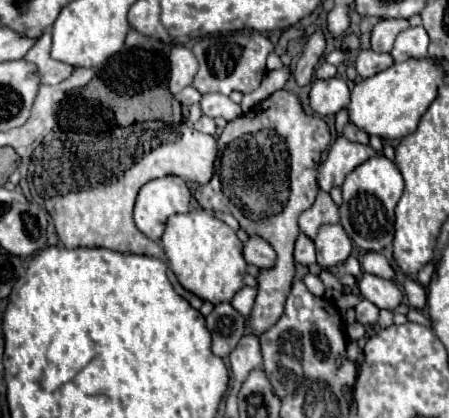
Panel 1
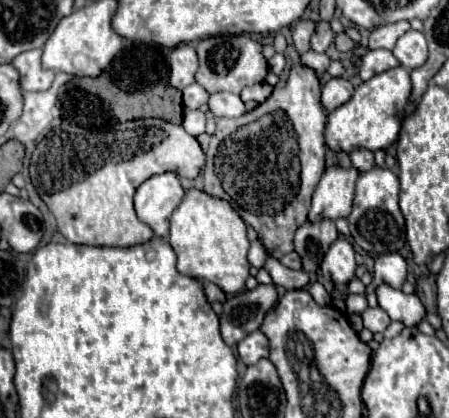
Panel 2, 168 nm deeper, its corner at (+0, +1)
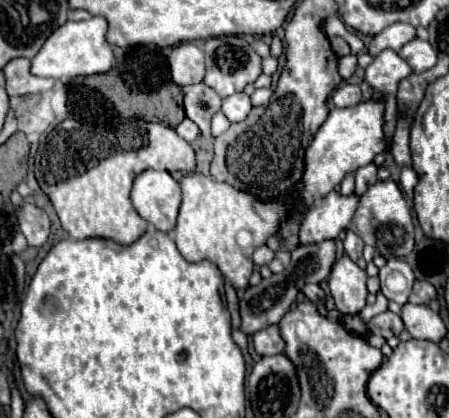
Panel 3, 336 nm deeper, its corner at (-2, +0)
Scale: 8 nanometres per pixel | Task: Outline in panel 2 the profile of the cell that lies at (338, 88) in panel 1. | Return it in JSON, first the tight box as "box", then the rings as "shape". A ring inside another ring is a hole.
{"box":[322,79,354,111],"shape":[[[330,79],[324,87],[322,87],[322,105],[326,111],[332,111],[340,105],[344,105],[354,93],[354,85],[348,79]]]}

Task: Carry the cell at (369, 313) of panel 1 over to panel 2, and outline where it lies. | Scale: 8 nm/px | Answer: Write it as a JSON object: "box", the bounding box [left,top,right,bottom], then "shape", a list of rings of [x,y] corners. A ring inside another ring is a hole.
{"box":[362,307,390,333],"shape":[[[368,307],[364,313],[362,313],[362,319],[364,319],[364,327],[366,329],[370,329],[372,333],[376,333],[376,331],[380,331],[380,333],[384,333],[384,329],[390,325],[390,317],[386,315],[386,311],[382,311],[380,307],[376,307],[376,309],[372,309],[372,307]]]}

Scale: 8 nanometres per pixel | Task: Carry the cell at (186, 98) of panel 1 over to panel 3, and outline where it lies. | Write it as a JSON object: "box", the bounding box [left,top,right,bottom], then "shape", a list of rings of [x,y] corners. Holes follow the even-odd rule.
{"box":[182,82,220,136],"shape":[[[202,82],[194,86],[184,86],[182,90],[186,116],[200,126],[202,136],[210,136],[210,118],[220,110],[220,96]]]}

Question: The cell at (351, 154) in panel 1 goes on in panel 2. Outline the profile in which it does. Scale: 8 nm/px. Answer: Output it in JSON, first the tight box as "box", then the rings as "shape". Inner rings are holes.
{"box":[308,165,358,223],"shape":[[[340,165],[328,167],[314,191],[312,209],[308,215],[310,223],[316,221],[336,221],[338,217],[348,217],[352,211],[354,185],[358,179],[358,171],[342,169]]]}

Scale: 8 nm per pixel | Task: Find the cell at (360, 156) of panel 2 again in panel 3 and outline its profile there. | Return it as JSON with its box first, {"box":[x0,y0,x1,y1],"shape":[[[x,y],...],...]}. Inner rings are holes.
{"box":[356,162,378,196],"shape":[[[374,162],[372,164],[366,164],[366,166],[362,166],[362,168],[356,170],[356,194],[358,196],[362,196],[366,192],[366,188],[378,180],[376,178],[376,170],[378,168],[376,168]]]}

